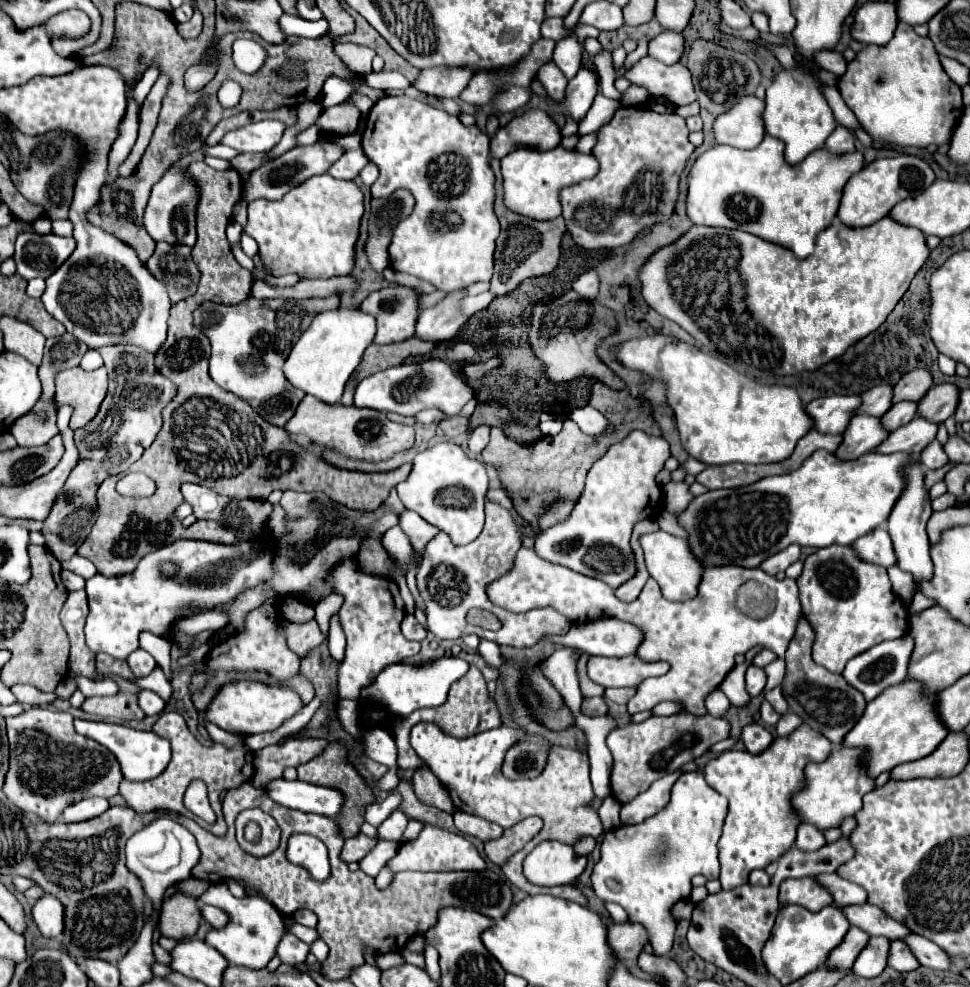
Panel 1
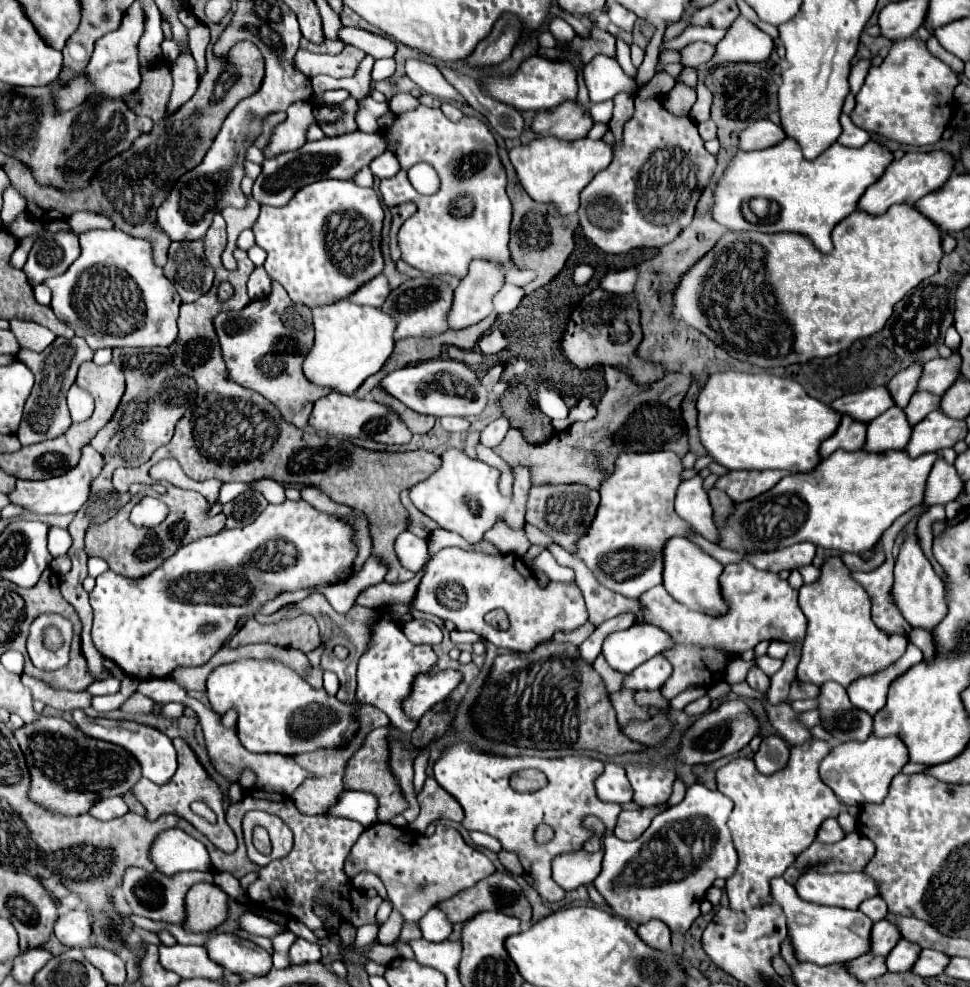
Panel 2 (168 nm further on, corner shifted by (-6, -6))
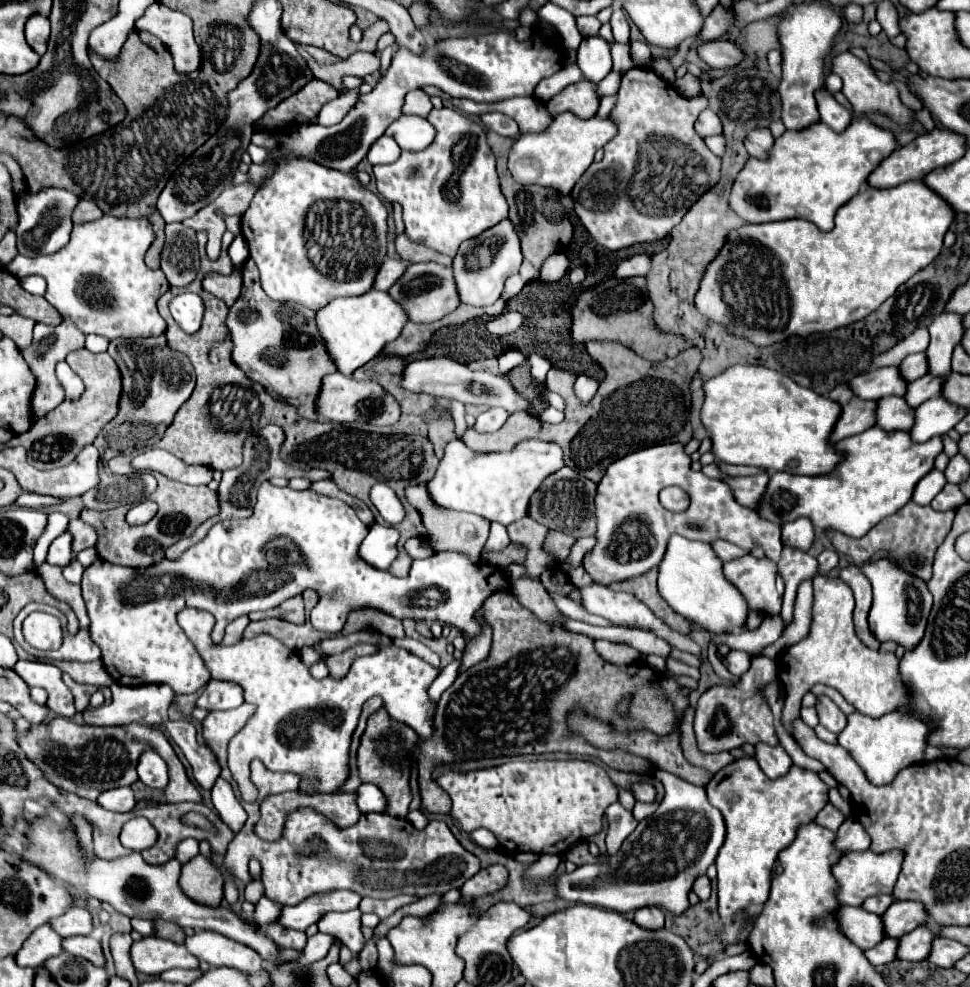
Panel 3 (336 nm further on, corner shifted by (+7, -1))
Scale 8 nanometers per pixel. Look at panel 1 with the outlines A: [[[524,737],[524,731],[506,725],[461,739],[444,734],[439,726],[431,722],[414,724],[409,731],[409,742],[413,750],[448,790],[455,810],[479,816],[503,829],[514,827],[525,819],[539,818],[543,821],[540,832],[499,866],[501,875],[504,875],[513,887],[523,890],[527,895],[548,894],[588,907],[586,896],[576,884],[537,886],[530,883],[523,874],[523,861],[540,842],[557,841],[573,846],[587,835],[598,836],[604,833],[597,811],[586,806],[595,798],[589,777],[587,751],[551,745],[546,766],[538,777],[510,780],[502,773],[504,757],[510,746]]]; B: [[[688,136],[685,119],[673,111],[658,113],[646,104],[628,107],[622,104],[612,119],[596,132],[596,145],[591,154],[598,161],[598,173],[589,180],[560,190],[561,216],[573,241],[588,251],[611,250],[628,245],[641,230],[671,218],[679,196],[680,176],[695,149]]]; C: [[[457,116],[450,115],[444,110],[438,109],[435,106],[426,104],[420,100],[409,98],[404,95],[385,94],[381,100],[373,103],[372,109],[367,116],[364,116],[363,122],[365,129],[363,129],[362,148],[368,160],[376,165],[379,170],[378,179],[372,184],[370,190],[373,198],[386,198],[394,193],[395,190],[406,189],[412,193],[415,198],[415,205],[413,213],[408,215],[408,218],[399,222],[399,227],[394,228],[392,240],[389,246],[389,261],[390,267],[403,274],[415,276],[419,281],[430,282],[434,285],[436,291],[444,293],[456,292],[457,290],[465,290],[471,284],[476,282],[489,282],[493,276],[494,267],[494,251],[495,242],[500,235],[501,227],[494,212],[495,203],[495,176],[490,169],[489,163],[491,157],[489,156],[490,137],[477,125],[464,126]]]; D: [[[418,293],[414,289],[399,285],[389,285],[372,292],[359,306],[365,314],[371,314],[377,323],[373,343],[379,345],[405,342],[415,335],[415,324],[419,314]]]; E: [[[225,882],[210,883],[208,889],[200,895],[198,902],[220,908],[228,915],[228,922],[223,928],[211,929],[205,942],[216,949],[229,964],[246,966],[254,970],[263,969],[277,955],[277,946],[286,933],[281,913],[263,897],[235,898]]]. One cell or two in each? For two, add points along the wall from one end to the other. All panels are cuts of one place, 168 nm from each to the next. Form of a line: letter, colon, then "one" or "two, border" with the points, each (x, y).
A: one
B: one
C: one
D: one
E: one

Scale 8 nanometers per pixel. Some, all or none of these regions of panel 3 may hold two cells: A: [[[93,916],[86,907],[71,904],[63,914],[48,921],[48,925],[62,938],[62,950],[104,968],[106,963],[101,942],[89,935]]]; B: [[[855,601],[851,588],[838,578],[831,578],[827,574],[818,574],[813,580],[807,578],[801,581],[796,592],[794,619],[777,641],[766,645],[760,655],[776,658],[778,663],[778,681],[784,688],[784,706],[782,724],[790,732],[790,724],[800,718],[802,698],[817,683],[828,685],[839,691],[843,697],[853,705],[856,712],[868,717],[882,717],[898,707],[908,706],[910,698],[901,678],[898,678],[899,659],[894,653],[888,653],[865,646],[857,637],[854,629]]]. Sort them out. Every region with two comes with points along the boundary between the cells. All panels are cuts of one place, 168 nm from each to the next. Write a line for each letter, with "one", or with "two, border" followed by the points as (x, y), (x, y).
A: two, border (89, 936), (75, 935), (62, 939)
B: two, border (812, 580), (811, 615), (808, 630), (804, 637), (791, 644), (777, 658)

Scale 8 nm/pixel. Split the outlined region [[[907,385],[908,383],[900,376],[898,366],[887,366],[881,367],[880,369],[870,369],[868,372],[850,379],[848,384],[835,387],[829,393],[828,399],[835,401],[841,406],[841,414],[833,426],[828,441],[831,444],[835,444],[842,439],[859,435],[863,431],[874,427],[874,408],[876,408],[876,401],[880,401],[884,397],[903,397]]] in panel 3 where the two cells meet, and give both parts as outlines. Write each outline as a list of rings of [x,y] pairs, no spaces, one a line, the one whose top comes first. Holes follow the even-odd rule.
[[[898,366],[870,369],[848,383],[853,395],[869,402],[880,401],[884,397],[903,397],[907,385],[900,376]]]
[[[848,384],[835,387],[829,393],[828,399],[835,401],[841,406],[841,414],[835,422],[833,430],[828,437],[831,444],[842,439],[859,435],[874,427],[874,408],[876,402],[869,402],[859,399],[852,394]]]

